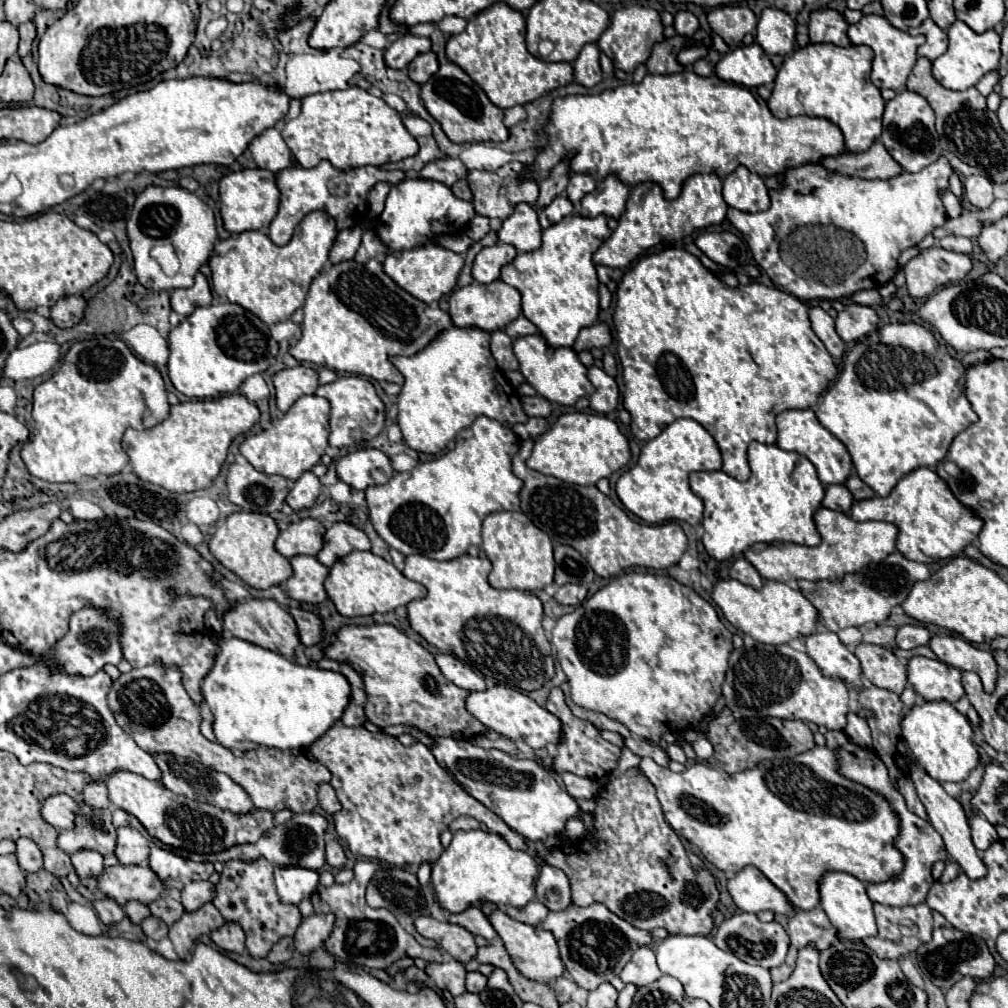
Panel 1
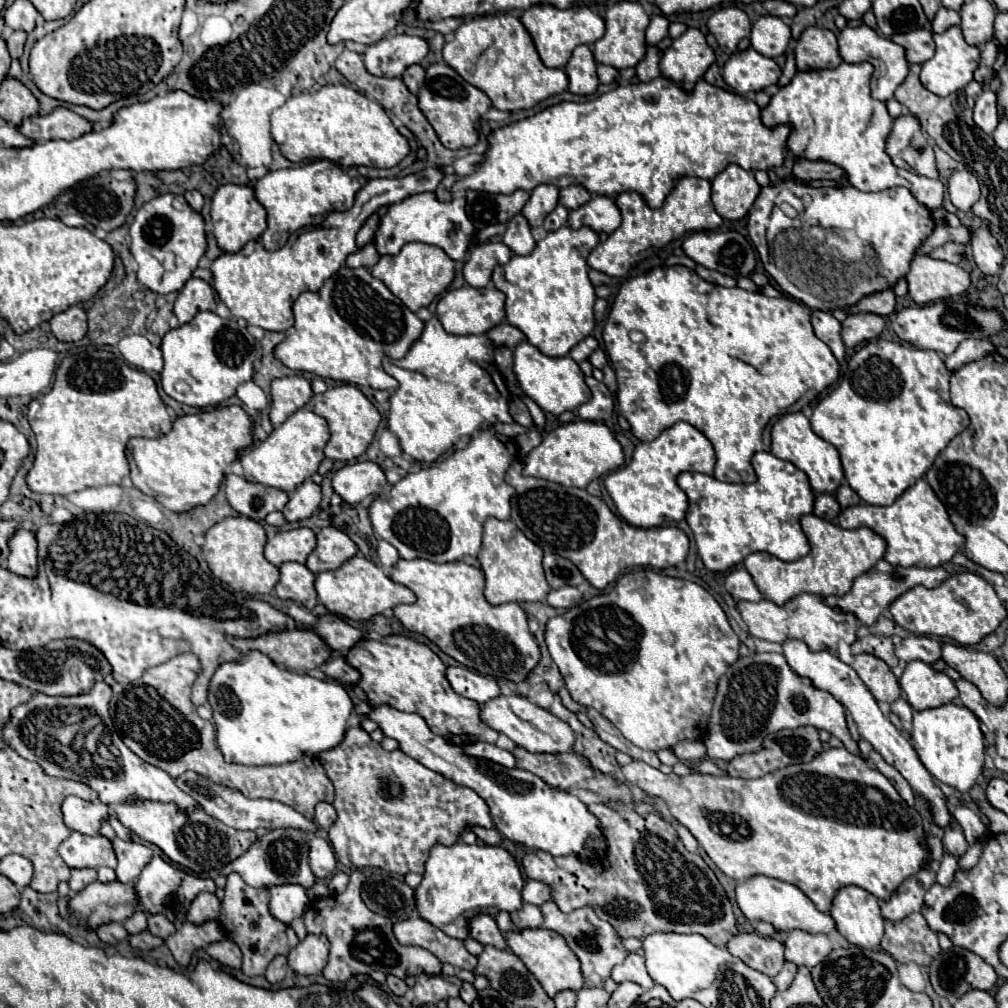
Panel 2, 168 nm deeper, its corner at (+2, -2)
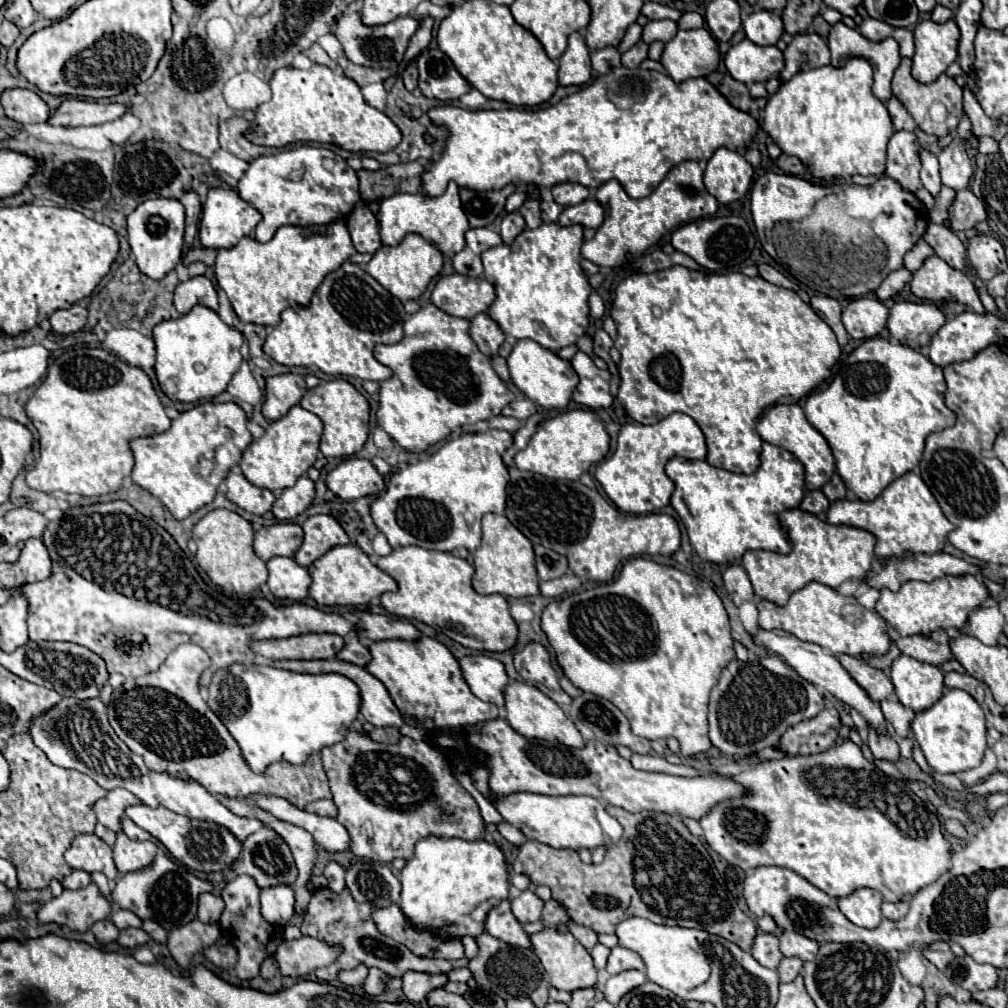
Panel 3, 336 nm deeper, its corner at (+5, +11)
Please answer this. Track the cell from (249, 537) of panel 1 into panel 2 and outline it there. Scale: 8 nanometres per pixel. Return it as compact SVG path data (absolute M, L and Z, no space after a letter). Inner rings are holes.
M227 517L205 533L205 545L201 551L213 577L227 583L233 592L247 597L267 595L279 581L279 569L263 557L265 541L265 529L257 521L249 517Z

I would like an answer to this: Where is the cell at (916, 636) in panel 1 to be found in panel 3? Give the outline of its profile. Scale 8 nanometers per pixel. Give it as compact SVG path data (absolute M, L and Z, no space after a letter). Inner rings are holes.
M934 630L932 634L914 634L914 636L902 636L896 640L896 646L902 654L918 658L922 662L940 666L942 662L952 658L948 636L944 630Z

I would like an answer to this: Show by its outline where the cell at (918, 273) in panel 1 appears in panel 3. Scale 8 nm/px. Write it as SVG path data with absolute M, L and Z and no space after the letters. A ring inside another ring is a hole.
M936 254L926 258L924 264L914 272L910 288L912 294L918 298L958 300L970 306L974 312L986 314L970 276L958 268L952 268L946 260L942 260Z

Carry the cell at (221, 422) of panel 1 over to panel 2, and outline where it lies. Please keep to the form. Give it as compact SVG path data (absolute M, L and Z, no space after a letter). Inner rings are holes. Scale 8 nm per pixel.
M233 405L179 417L173 423L171 433L165 437L131 439L127 449L131 481L139 491L153 497L173 513L187 513L207 505L219 491L225 467L249 447L249 425L249 415L241 407Z

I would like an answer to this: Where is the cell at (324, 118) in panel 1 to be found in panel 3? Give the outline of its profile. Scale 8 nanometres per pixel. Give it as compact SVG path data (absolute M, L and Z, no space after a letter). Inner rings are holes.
M316 64L310 70L276 70L270 86L272 100L256 112L258 130L254 142L262 146L282 148L294 142L320 142L336 144L348 152L390 152L402 140L398 126L364 100L360 86L348 76L334 74L328 66Z

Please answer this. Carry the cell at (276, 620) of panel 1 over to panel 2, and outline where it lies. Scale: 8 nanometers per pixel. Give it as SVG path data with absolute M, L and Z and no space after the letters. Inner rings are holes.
M289 629L289 631L281 631L281 633L269 633L269 635L263 635L257 639L229 637L229 641L243 655L247 651L263 651L263 655L267 655L275 665L285 667L285 669L295 671L295 673L307 673L315 667L321 667L331 657L331 649L327 647L327 643L315 631L305 631L305 629Z

